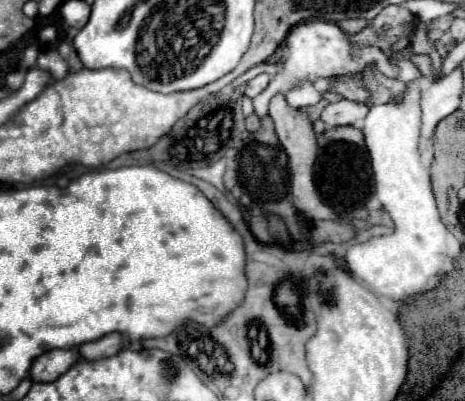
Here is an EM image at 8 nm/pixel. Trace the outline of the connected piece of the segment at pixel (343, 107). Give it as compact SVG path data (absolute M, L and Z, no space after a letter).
M341 99L341 101L337 101L337 103L329 103L329 105L323 109L321 121L325 123L327 129L339 127L339 125L351 125L351 123L355 123L357 119L363 119L363 117L367 115L367 111L369 111L367 105Z

